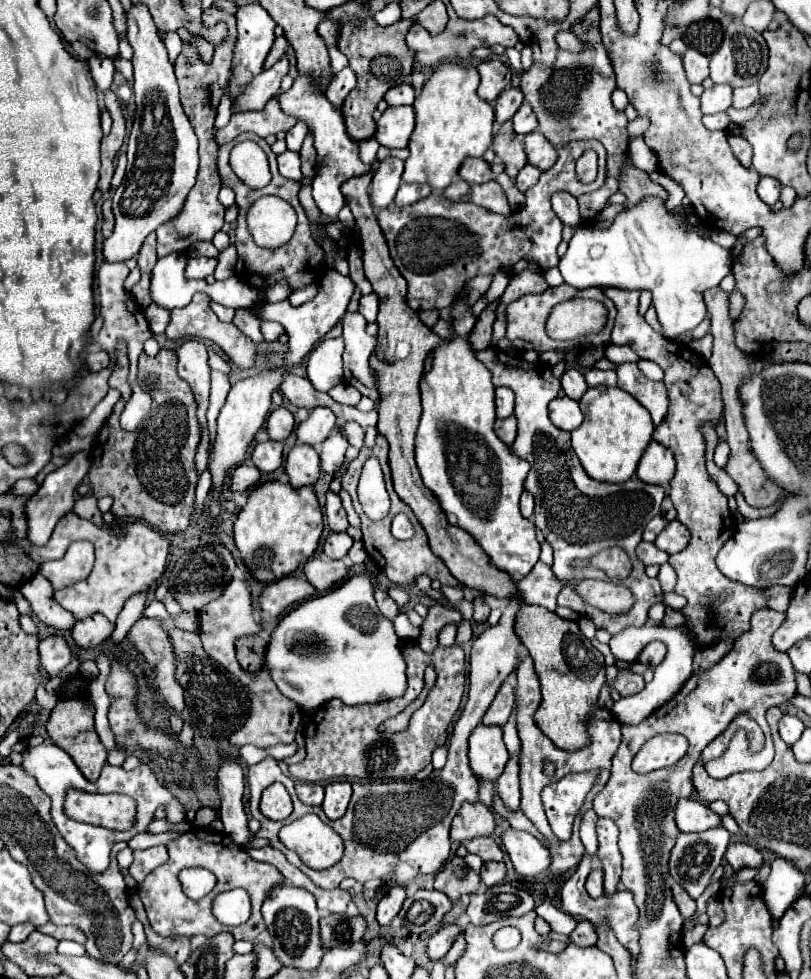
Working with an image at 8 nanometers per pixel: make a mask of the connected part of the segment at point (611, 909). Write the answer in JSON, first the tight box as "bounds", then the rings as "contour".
{"bounds":[561,854,639,958],"contour":[[[585,854],[577,872],[563,884],[561,888],[561,910],[571,914],[571,916],[581,916],[583,920],[589,920],[593,924],[597,924],[597,920],[605,920],[609,924],[609,928],[615,932],[617,940],[631,952],[633,958],[637,958],[639,954],[639,934],[637,934],[637,918],[639,918],[639,910],[633,902],[633,894],[629,890],[617,891],[612,896],[605,895],[593,899],[589,898],[587,890],[585,890],[585,876],[591,872],[591,856]]]}

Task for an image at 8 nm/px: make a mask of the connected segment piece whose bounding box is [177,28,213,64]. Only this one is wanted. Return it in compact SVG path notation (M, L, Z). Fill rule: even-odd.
M179 28L177 30L177 34L181 36L181 40L185 42L185 44L191 44L197 52L199 52L199 58L203 60L203 62L211 62L211 56L213 56L213 46L209 44L209 42L205 42L201 36L197 38L197 36L193 36L193 34L189 34L185 28Z

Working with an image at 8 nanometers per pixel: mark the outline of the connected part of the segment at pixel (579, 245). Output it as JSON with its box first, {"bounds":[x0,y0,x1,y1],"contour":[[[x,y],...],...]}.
{"bounds":[561,196,731,341],"contour":[[[647,196],[635,206],[627,206],[621,210],[609,228],[577,228],[565,256],[561,258],[561,276],[563,280],[577,288],[621,288],[621,290],[649,290],[653,294],[653,306],[657,310],[657,318],[663,326],[663,335],[680,341],[683,332],[693,330],[707,316],[707,306],[703,300],[703,292],[707,288],[719,286],[719,282],[731,272],[731,250],[715,244],[705,232],[703,226],[687,224],[679,214],[669,212],[665,202],[657,196]]]}

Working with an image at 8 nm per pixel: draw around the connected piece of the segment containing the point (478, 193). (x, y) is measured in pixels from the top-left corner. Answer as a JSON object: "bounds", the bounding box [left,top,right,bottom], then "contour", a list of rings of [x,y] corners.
{"bounds":[471,180,509,214],"contour":[[[491,180],[487,184],[479,184],[479,186],[471,186],[471,202],[479,204],[479,206],[485,206],[487,210],[493,210],[493,212],[499,212],[499,214],[509,214],[509,200],[503,192],[503,188]]]}

